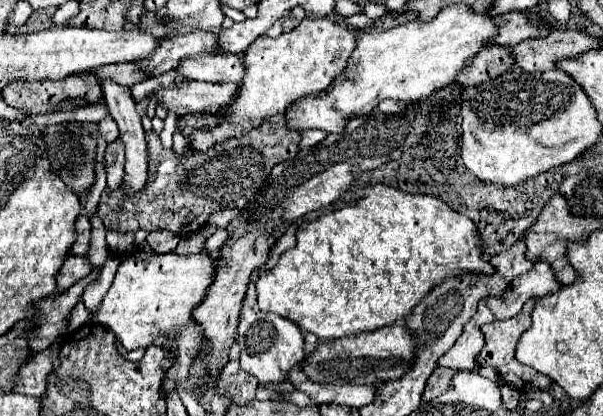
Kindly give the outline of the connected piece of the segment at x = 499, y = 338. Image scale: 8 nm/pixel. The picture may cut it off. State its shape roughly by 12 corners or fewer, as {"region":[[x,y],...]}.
{"region":[[530,298],[510,320],[484,324],[478,364],[494,366],[520,392],[546,390],[548,376],[516,360],[530,328]]}

